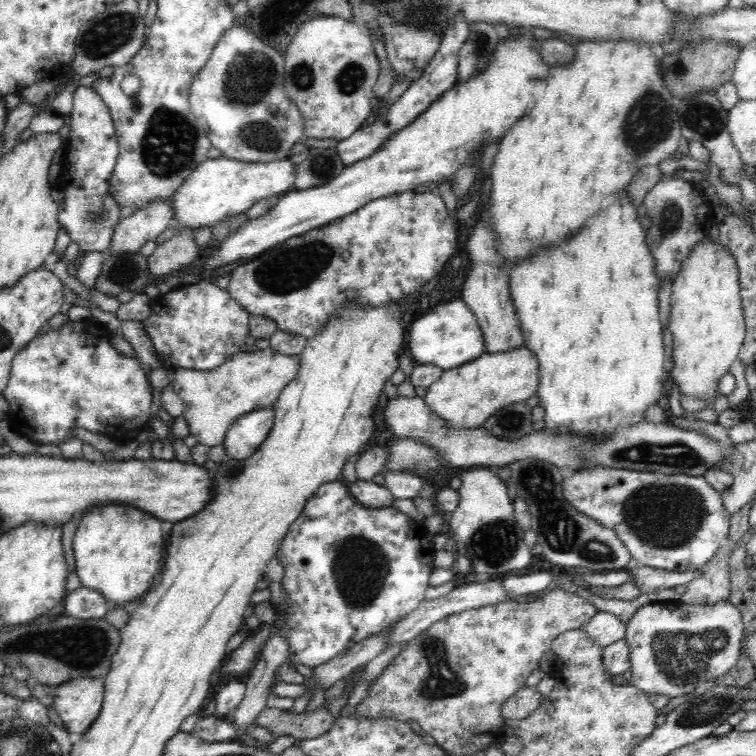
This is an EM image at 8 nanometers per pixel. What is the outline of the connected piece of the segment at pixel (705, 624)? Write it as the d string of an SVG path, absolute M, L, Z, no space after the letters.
M718 601L711 605L677 603L648 603L642 605L627 622L625 639L630 647L632 678L629 685L638 691L660 693L676 698L693 692L700 681L722 678L738 662L743 637L742 613L730 601Z

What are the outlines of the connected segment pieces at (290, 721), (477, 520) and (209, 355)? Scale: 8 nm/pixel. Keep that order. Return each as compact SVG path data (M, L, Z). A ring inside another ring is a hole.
M266 707L266 710L255 718L255 726L269 730L276 737L289 734L295 739L306 740L325 733L332 726L334 719L326 708L292 714L279 708Z
M475 466L462 472L459 505L447 514L449 536L455 542L455 552L471 560L472 572L489 576L506 576L512 570L522 570L530 564L532 548L524 543L525 531L514 517L513 503L506 483L490 467Z
M205 280L191 285L181 285L152 299L152 310L146 320L142 320L146 333L158 353L161 364L169 369L187 368L209 371L224 364L231 356L240 352L249 335L249 316L251 314L235 301L227 289L220 289Z

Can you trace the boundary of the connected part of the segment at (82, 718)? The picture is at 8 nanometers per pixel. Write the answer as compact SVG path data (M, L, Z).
M76 678L54 688L53 705L70 734L84 734L96 720L104 698L104 678Z

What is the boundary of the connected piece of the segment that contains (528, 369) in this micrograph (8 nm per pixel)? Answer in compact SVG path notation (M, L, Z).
M526 345L506 352L484 353L476 360L444 371L427 389L423 400L449 428L472 430L480 428L500 408L527 401L538 393L540 365L538 357Z

